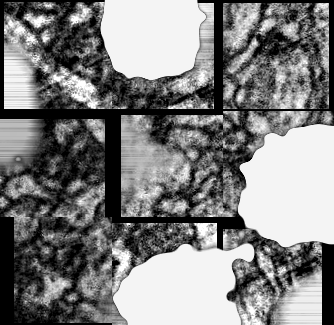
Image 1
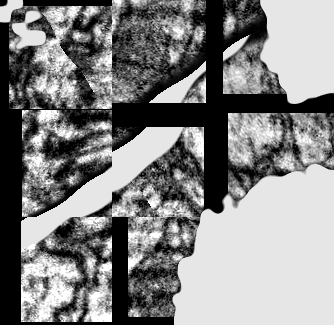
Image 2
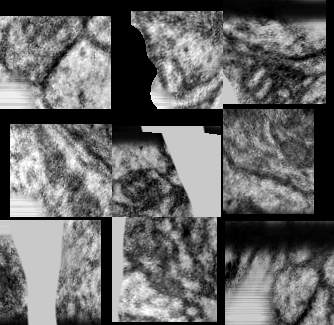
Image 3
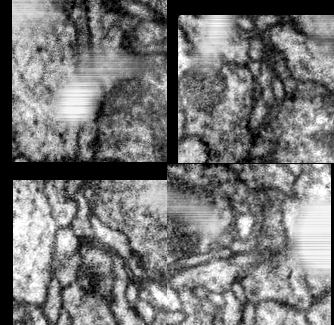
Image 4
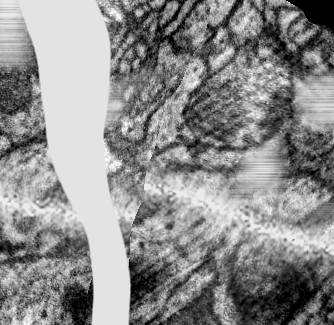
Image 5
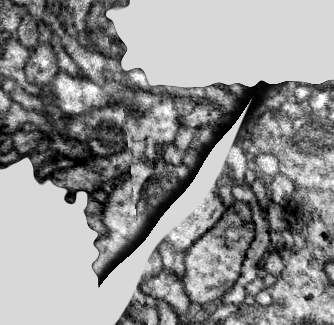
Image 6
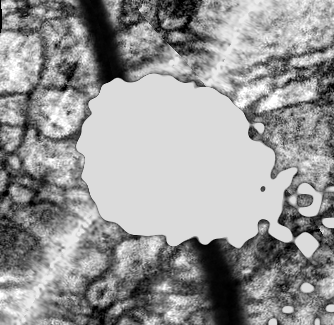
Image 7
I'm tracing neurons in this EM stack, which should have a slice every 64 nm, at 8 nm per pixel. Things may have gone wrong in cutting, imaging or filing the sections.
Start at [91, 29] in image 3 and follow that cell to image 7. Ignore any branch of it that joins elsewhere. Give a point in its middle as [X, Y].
[10, 110]

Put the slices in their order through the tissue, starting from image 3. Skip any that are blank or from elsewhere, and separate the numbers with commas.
3, 7, 4, 5, 1, 6, 2

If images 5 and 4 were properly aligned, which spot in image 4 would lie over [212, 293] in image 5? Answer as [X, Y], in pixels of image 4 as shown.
[113, 79]

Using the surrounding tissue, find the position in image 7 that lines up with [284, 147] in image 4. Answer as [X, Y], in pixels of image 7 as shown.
[54, 215]

